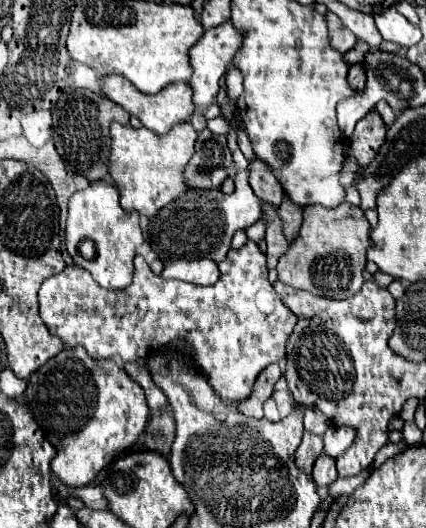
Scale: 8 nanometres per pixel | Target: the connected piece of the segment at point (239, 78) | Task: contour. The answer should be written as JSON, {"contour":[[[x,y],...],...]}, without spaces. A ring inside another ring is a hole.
{"contour":[[[231,65],[227,69],[227,95],[231,101],[237,101],[239,95],[243,93],[243,75],[239,73],[239,69],[235,65]]]}

